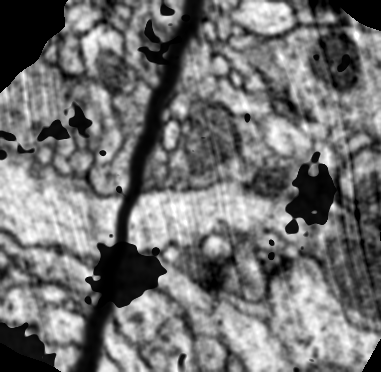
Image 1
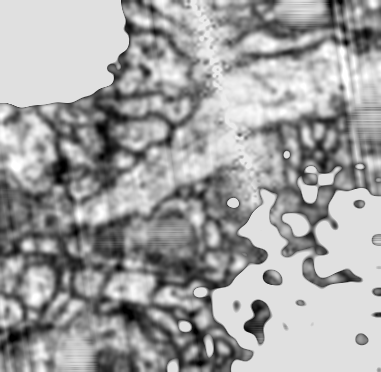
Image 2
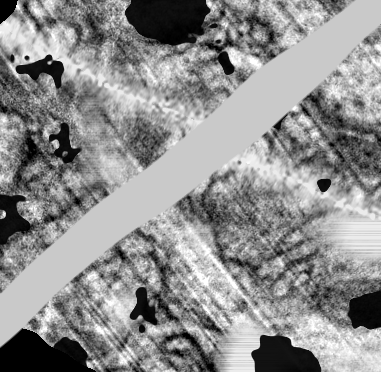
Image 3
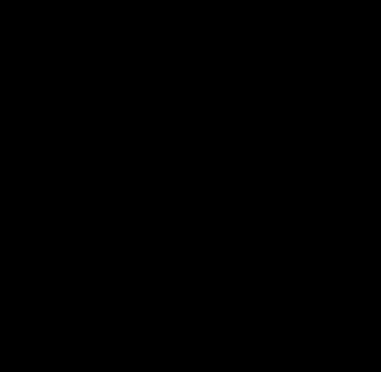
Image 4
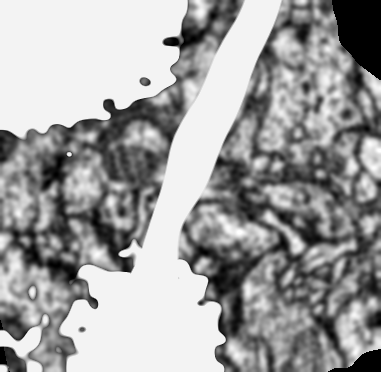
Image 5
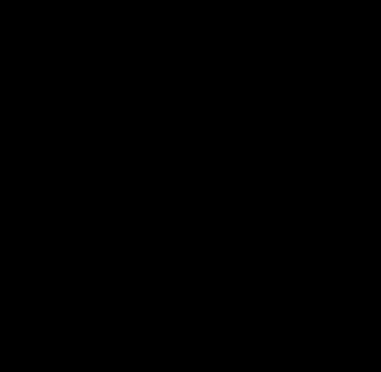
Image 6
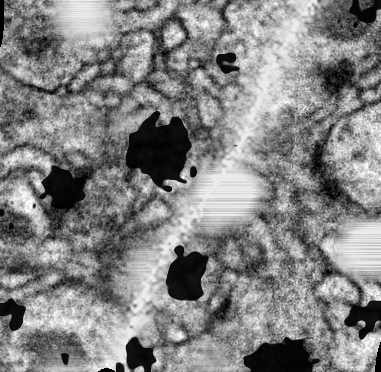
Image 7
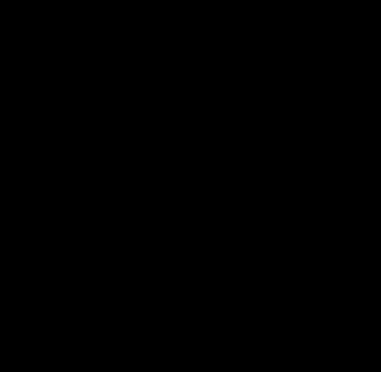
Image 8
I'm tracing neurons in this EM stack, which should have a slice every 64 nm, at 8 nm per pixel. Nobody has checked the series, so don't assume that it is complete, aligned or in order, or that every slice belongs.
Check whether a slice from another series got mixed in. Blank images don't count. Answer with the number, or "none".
none

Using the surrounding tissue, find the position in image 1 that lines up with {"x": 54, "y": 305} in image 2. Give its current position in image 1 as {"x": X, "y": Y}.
{"x": 361, "y": 157}

